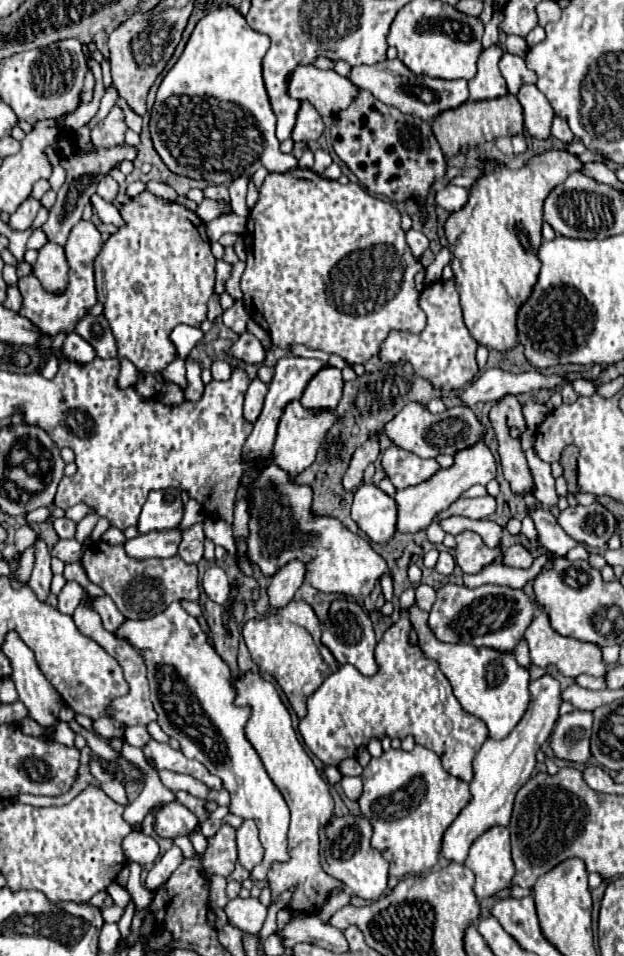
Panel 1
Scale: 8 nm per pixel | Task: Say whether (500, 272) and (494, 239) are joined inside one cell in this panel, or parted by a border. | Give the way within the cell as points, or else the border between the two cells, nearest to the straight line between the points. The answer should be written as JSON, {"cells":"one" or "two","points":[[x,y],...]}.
{"cells":"one","points":[[489,259]]}

